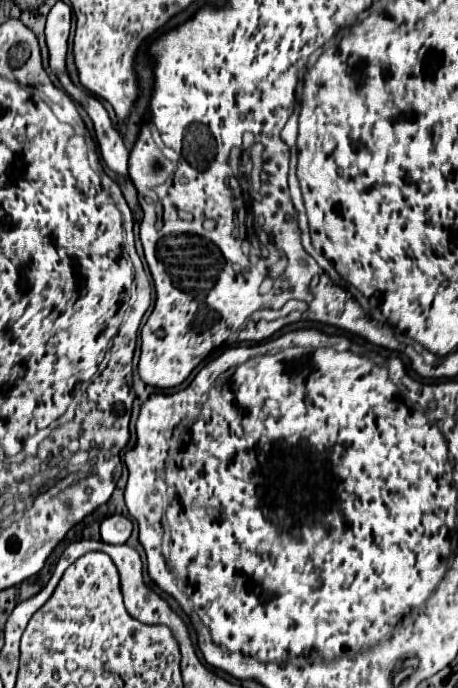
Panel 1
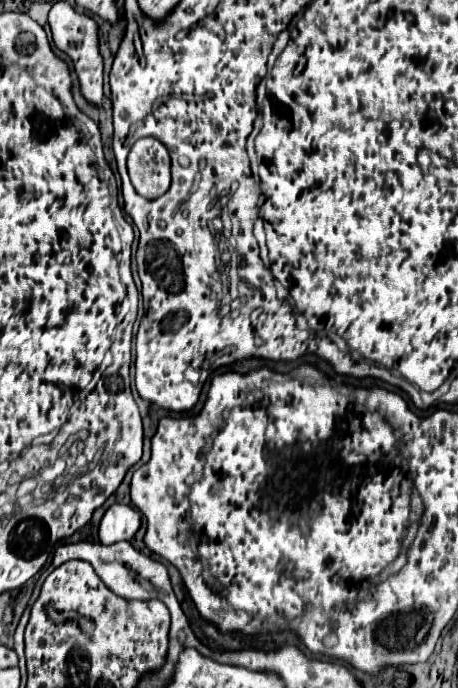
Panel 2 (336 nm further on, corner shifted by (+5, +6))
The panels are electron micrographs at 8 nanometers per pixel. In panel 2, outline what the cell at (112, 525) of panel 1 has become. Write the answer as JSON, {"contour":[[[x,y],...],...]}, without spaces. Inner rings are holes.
{"contour":[[[113,504],[99,526],[99,540],[103,544],[115,544],[121,540],[131,540],[141,526],[141,514],[125,504]]]}

